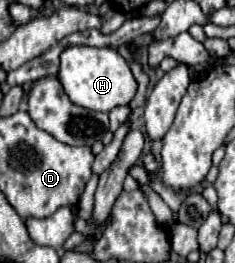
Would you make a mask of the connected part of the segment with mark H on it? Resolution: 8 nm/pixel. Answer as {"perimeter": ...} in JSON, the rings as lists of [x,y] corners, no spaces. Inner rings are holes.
{"perimeter":[[[68,46],[60,54],[58,80],[76,106],[98,112],[110,112],[114,106],[128,104],[136,92],[136,80],[130,72],[130,66],[114,48]]]}

